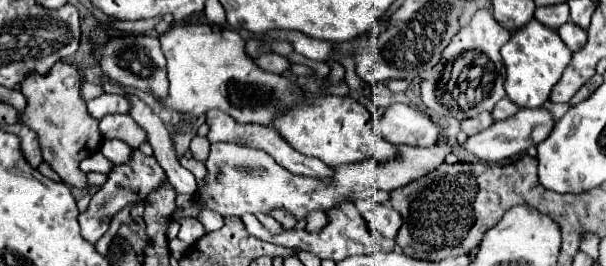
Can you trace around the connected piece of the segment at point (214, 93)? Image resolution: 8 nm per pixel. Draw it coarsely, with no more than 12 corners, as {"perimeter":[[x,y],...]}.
{"perimeter":[[237,30],[161,34],[163,108],[271,124],[293,82],[263,72]]}

